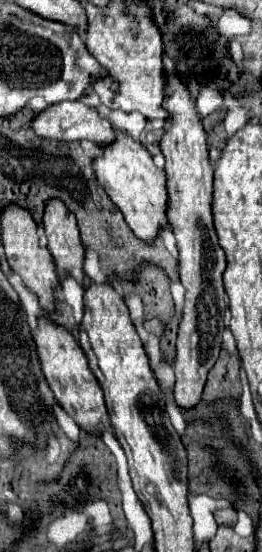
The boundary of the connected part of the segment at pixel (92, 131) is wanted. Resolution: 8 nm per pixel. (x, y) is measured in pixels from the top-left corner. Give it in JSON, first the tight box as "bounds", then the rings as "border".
{"bounds":[32,100,116,144],"border":[[[80,100],[54,104],[38,112],[32,120],[32,130],[42,138],[64,142],[90,140],[96,144],[112,144],[116,140],[112,122]]]}

